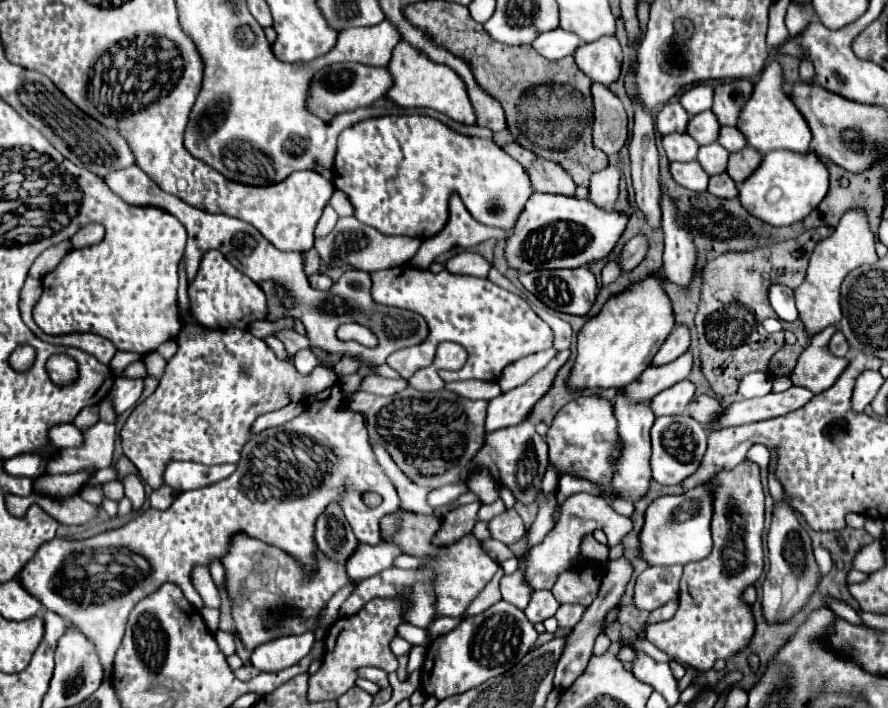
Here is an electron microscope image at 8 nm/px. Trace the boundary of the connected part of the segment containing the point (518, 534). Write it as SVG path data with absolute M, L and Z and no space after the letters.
M514 508L498 514L496 518L492 518L488 522L488 530L490 530L490 536L494 540L500 540L506 546L518 542L526 534L522 518L518 516L518 512Z

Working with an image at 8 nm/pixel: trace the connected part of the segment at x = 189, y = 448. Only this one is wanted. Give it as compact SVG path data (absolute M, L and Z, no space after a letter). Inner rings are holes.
M184 324L176 338L178 352L166 364L160 384L152 396L140 402L120 430L124 454L140 470L140 476L152 488L160 488L166 466L174 460L192 460L198 464L236 464L242 446L250 438L250 426L260 414L278 410L290 402L302 402L310 394L318 394L336 382L336 374L326 368L316 368L310 376L298 374L294 364L276 358L264 340L252 336L248 330L202 330L200 326Z

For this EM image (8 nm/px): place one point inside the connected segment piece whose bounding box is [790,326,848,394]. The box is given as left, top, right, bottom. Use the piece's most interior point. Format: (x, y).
(816, 369)

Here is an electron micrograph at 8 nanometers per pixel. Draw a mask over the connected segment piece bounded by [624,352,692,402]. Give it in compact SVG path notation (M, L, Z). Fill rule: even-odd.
M686 352L680 358L676 358L674 362L666 364L666 366L648 366L648 370L644 370L632 384L628 384L626 396L632 402L642 402L648 398L654 398L658 392L674 386L680 380L686 380L688 374L692 370L692 354Z

